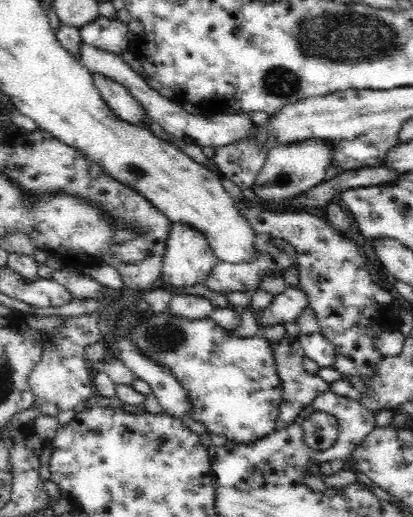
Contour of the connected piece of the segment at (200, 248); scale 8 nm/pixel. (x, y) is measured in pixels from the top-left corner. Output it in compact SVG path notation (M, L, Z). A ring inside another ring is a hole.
M170 222L170 232L166 238L166 250L162 256L161 277L163 283L173 287L203 284L202 280L210 272L217 258L208 244L205 234L185 222Z

